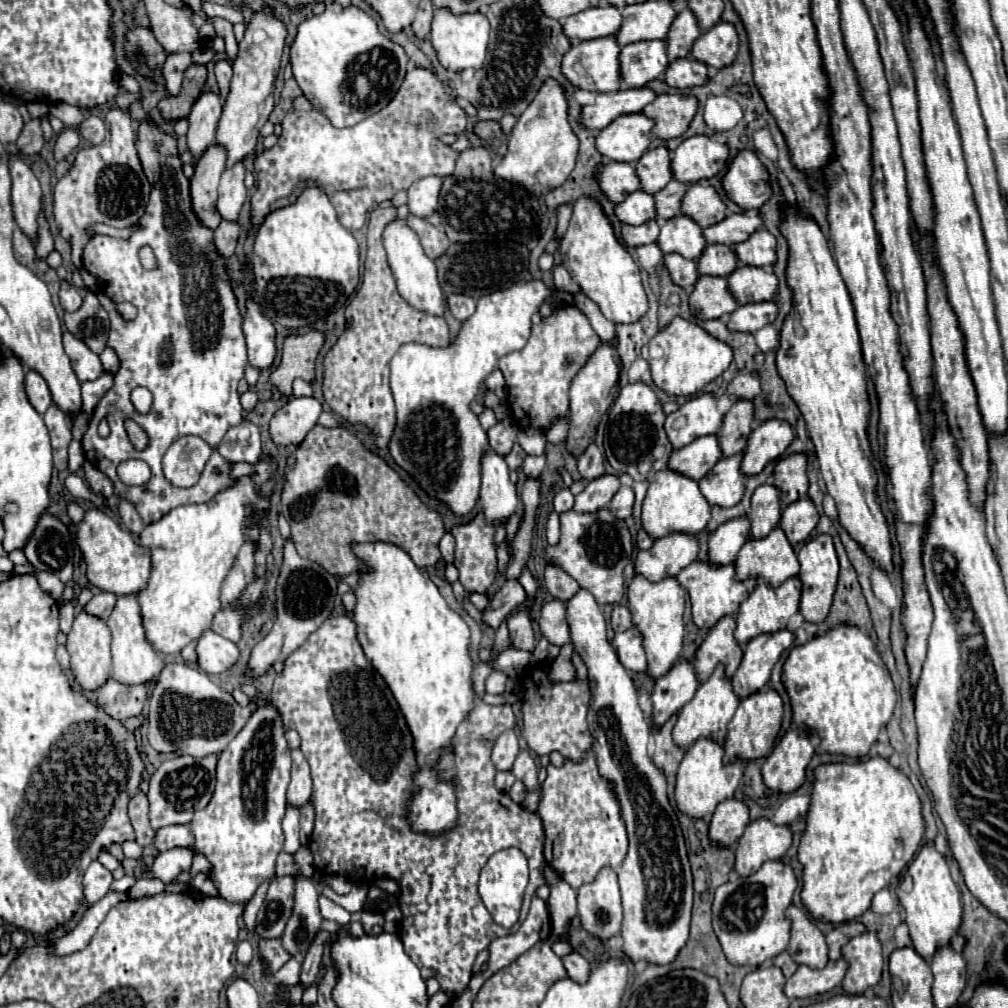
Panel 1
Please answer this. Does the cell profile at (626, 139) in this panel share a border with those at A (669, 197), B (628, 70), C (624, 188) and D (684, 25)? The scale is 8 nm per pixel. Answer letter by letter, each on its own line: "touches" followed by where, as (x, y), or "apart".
A: apart
B: apart
C: touches (619, 161)
D: apart

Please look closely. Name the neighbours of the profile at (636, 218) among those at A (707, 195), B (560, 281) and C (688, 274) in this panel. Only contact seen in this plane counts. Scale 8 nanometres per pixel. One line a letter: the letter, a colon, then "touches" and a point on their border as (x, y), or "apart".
A: apart
B: apart
C: apart

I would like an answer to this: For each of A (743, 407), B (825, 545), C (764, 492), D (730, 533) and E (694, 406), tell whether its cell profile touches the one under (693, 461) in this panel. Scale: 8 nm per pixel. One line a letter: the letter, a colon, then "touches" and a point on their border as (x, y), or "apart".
A: touches (720, 445)
B: apart
C: apart
D: apart
E: touches (694, 440)

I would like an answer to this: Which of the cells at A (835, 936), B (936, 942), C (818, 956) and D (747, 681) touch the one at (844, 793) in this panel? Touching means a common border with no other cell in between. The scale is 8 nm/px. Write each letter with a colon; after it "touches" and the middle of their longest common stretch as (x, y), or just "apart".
A: touches (846, 921)
B: touches (913, 857)
C: touches (808, 914)
D: apart

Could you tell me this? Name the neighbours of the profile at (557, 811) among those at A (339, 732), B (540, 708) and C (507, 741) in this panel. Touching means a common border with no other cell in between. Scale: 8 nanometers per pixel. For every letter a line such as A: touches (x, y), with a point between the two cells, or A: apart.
A: touches (543, 832)
B: touches (579, 759)
C: apart

